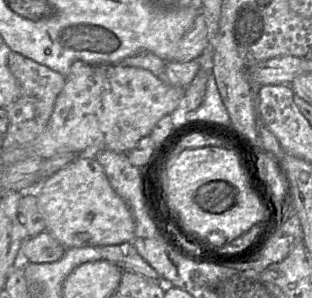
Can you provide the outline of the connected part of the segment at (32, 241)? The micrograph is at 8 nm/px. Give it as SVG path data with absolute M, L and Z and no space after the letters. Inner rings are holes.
M48 231L29 237L23 243L23 253L31 263L53 263L60 260L65 252L66 248Z

